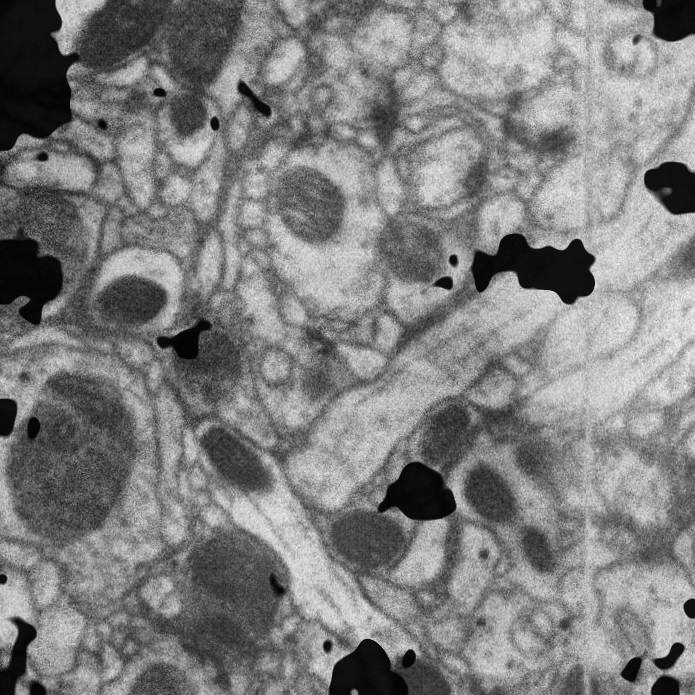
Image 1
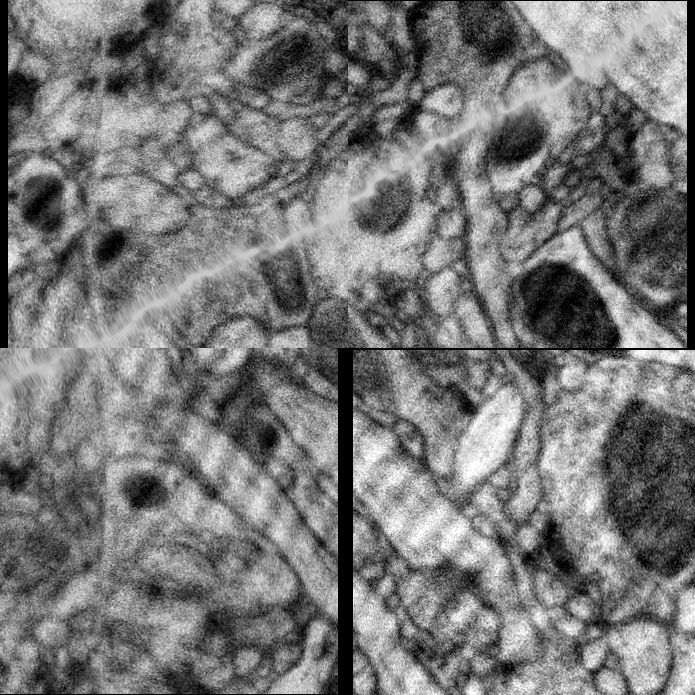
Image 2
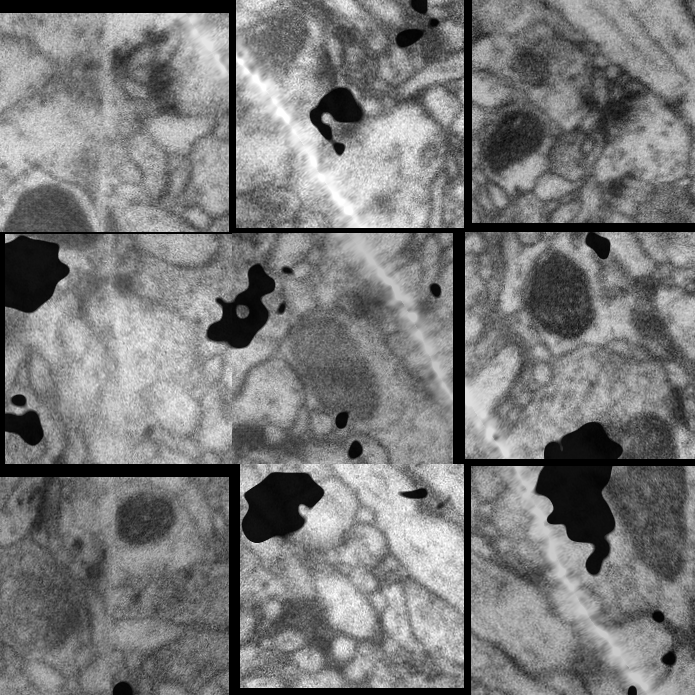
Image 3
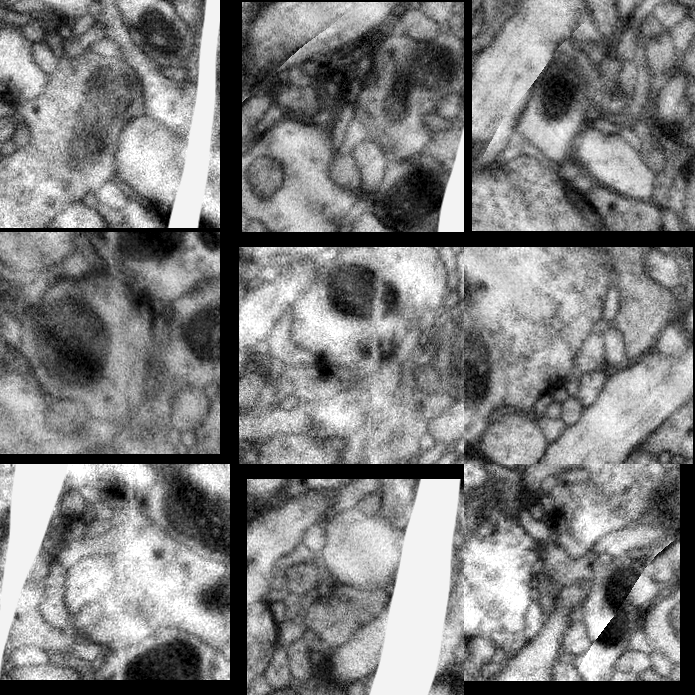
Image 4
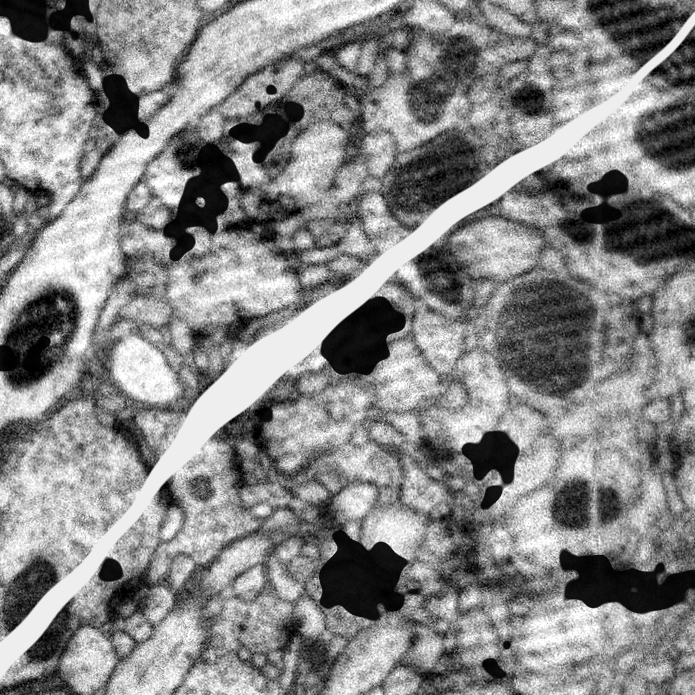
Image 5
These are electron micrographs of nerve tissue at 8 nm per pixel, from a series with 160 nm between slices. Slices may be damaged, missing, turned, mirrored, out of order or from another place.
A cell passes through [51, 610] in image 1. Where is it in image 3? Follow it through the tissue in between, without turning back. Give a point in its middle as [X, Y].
[643, 646]

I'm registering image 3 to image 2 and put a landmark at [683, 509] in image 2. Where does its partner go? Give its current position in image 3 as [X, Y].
[660, 501]

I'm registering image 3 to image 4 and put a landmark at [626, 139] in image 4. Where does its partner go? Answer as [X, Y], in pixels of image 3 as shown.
[499, 347]

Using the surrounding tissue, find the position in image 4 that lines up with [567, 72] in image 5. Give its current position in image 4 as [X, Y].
[111, 540]

